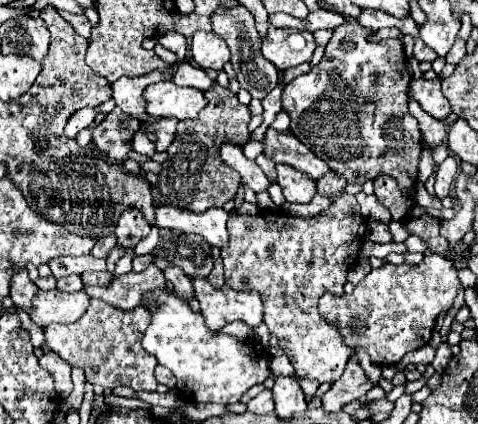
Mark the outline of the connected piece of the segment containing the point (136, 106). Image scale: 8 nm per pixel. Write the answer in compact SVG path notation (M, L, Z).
M153 70L149 74L143 74L143 76L121 76L119 80L115 80L111 84L113 88L113 100L117 102L117 106L140 121L155 122L160 117L152 117L145 114L145 98L143 98L143 90L153 84L153 82L161 82L161 80L171 80L173 78L173 70L167 70L167 72L159 72L159 70Z

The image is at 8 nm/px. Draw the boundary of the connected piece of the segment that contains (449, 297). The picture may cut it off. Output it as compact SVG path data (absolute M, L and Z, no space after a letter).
M425 254L421 264L409 266L409 264L385 264L381 268L373 268L353 290L353 294L343 294L343 296L335 296L335 294L325 294L319 300L319 314L327 320L327 322L337 322L343 340L351 346L351 348L365 348L373 362L379 366L389 366L389 364L397 364L407 352L417 350L421 346L425 346L431 340L431 332L435 326L435 320L441 312L449 310L453 304L453 298L457 296L457 292L461 290L461 282L457 278L457 270L451 264L451 260L439 256L439 254Z

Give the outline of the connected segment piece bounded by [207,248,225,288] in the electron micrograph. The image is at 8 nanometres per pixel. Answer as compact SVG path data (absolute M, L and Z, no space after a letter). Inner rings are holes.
M211 248L211 254L213 254L215 268L213 268L211 274L207 276L207 280L209 280L215 288L219 288L219 286L225 284L225 282L223 282L223 262L221 262L221 256L219 256L219 250L217 250L217 248Z

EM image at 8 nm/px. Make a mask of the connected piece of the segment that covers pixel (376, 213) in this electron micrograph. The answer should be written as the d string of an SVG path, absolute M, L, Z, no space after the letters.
M359 192L357 202L361 206L361 214L363 214L365 220L369 220L369 222L385 222L385 224L391 222L389 210L377 200L377 196L367 196L365 192Z

